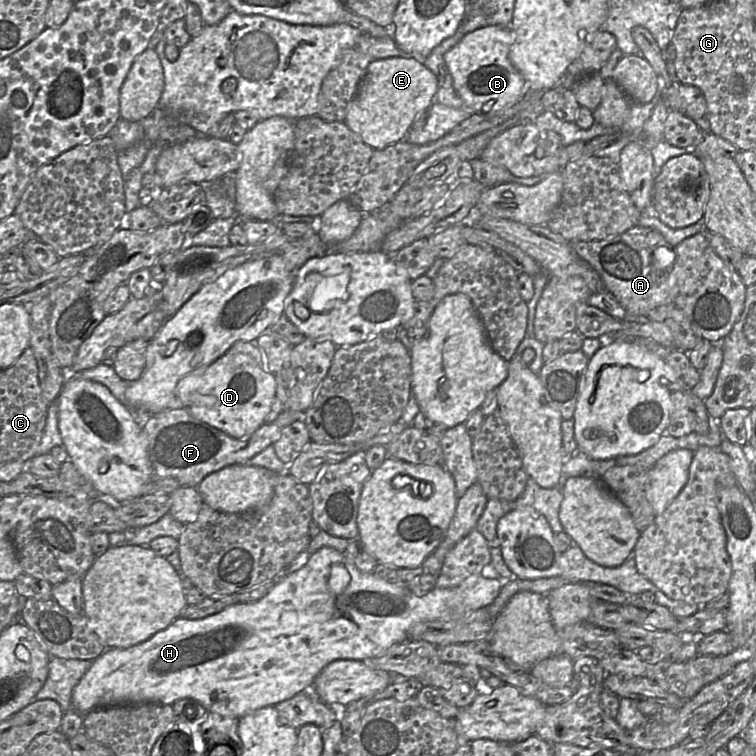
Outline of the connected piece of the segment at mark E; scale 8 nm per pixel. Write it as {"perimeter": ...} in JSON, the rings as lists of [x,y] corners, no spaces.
{"perimeter":[[[410,55],[378,59],[369,64],[347,108],[345,124],[374,150],[405,139],[420,113],[434,103],[436,75]]]}

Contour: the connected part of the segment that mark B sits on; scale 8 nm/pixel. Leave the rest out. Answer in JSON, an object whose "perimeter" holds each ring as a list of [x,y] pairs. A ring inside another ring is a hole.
{"perimeter":[[[489,25],[466,34],[445,53],[444,60],[452,76],[454,88],[470,114],[493,116],[514,105],[529,89],[523,76],[509,60],[509,51],[515,39],[516,33],[511,26]]]}

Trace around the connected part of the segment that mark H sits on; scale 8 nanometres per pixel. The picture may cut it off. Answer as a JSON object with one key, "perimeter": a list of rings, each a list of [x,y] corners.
{"perimeter":[[[322,547],[310,555],[303,567],[281,578],[263,598],[256,602],[237,603],[203,619],[177,618],[165,630],[156,633],[150,639],[138,645],[129,648],[107,648],[102,655],[92,662],[91,667],[74,687],[72,709],[81,715],[85,715],[96,708],[106,706],[141,703],[173,705],[179,699],[191,698],[204,705],[208,711],[213,704],[227,704],[235,716],[241,717],[257,709],[274,706],[300,693],[306,687],[312,687],[318,673],[332,661],[339,659],[364,660],[385,653],[392,645],[408,640],[407,631],[415,623],[434,620],[452,621],[452,619],[460,619],[476,609],[488,606],[497,597],[501,587],[500,578],[485,577],[480,573],[467,577],[457,586],[448,588],[435,586],[424,595],[416,595],[402,583],[390,582],[376,576],[374,573],[360,571],[352,561],[349,561],[343,553],[336,549]]]}

